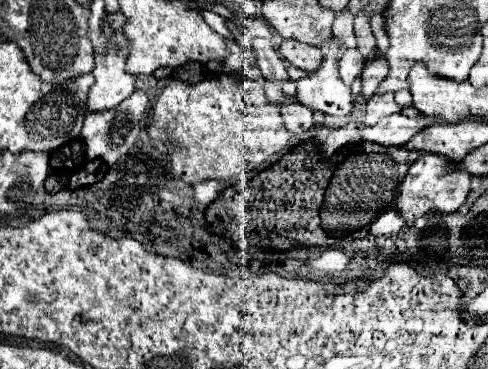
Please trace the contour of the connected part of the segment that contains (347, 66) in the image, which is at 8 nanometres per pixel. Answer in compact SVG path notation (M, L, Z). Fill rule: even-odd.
M347 48L339 60L339 76L347 86L361 74L363 68L363 56L359 54L357 48Z

